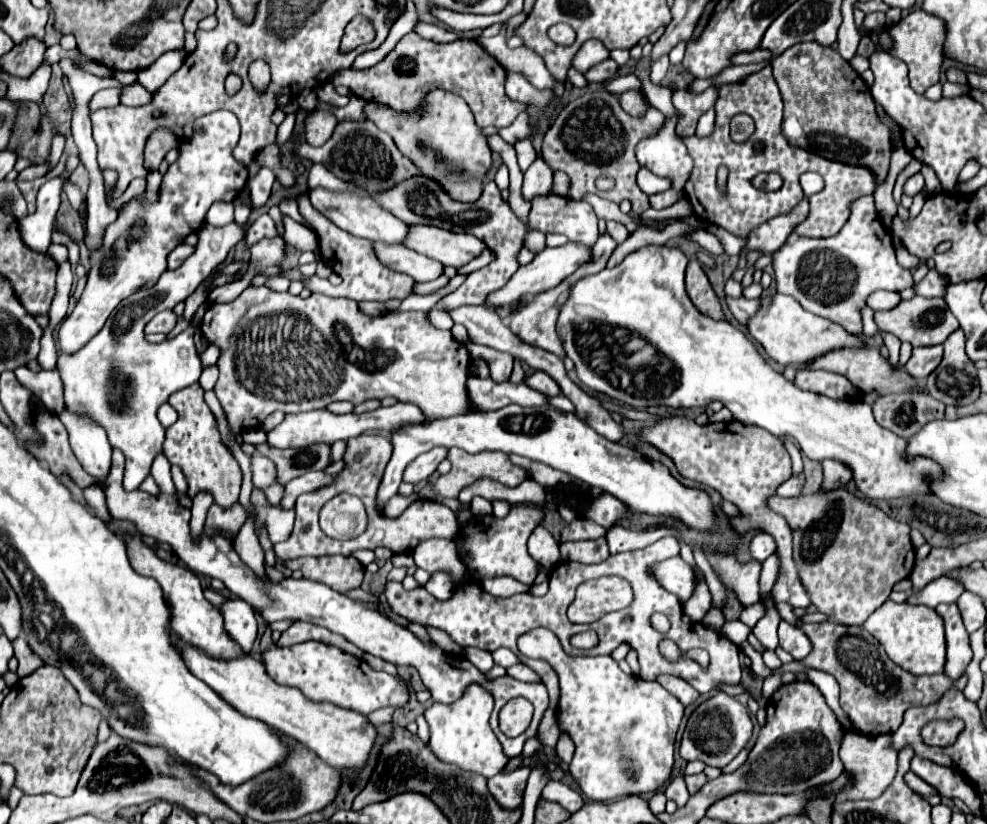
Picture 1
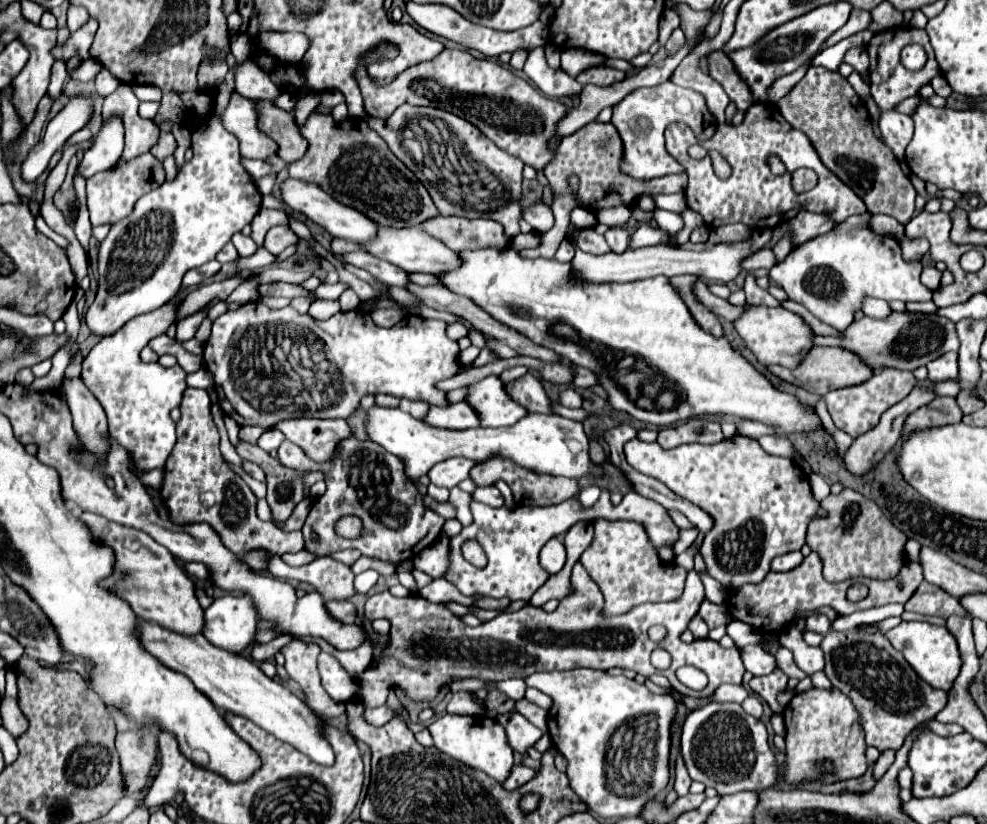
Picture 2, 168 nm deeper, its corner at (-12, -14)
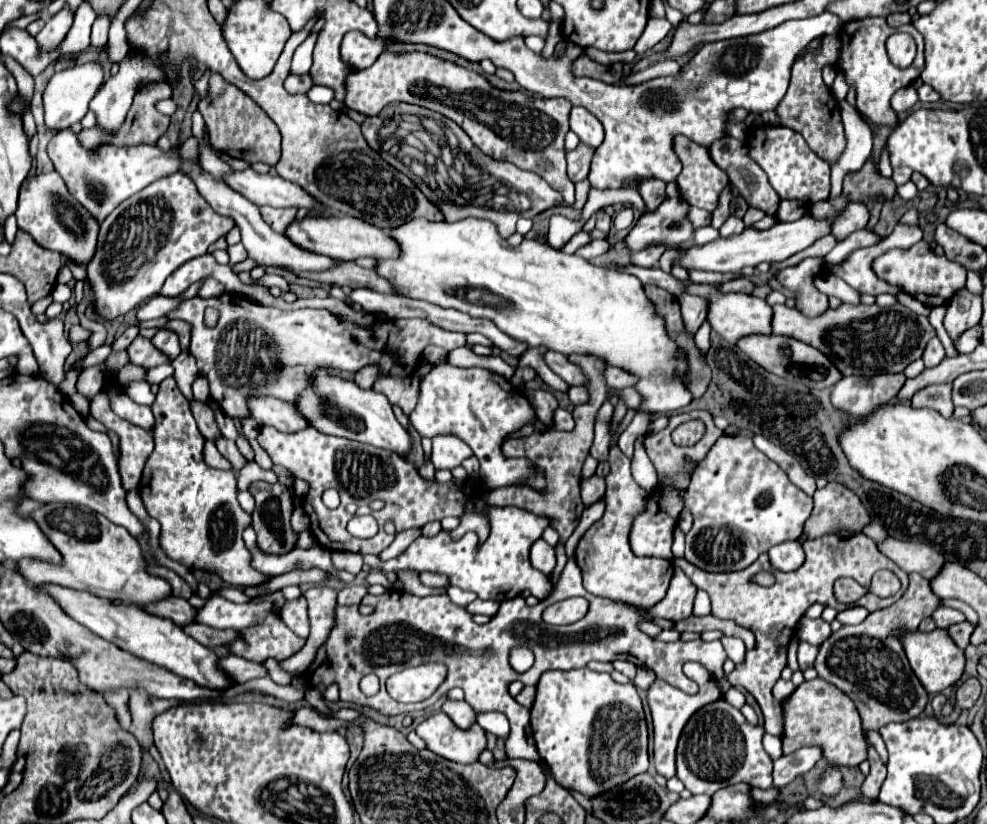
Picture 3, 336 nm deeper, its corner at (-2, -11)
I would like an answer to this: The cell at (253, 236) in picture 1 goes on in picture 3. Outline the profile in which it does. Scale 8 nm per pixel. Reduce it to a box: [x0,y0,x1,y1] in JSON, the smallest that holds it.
[260,207,298,233]

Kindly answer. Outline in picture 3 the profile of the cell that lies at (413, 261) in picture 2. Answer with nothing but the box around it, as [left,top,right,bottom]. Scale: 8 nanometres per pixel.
[286,215,398,261]

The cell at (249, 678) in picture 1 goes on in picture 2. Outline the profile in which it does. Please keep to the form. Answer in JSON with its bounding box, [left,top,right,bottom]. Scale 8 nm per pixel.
[140,620,336,764]

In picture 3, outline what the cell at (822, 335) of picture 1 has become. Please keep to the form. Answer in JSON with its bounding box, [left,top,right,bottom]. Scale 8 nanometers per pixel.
[686,283,772,345]

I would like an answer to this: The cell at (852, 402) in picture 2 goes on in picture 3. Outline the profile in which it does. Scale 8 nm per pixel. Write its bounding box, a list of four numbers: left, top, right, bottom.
[832,373,906,417]

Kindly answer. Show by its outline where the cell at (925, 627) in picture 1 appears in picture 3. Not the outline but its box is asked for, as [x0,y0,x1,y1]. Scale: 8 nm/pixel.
[902,629,966,693]

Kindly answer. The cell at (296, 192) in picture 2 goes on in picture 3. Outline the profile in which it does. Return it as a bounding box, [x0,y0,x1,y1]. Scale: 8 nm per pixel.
[224,167,324,213]

